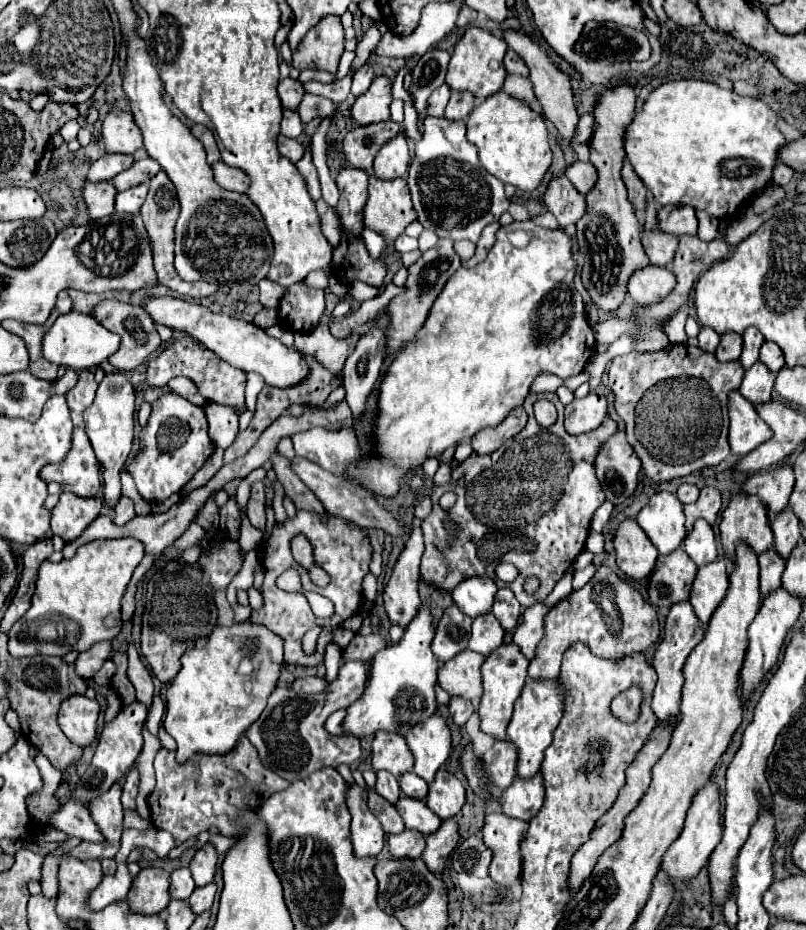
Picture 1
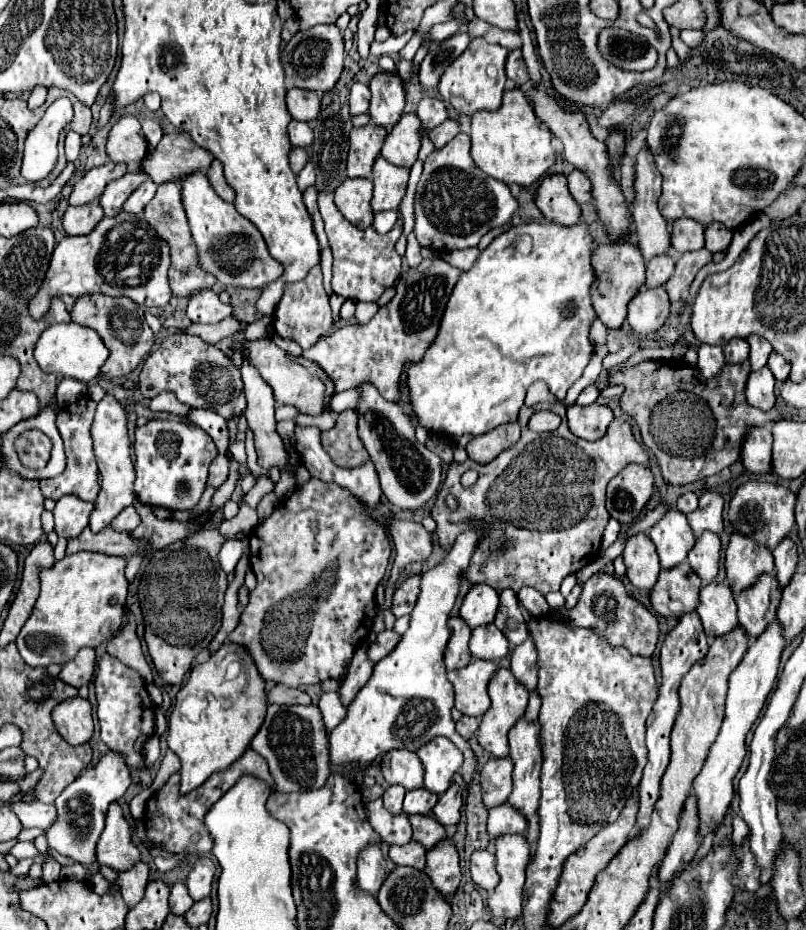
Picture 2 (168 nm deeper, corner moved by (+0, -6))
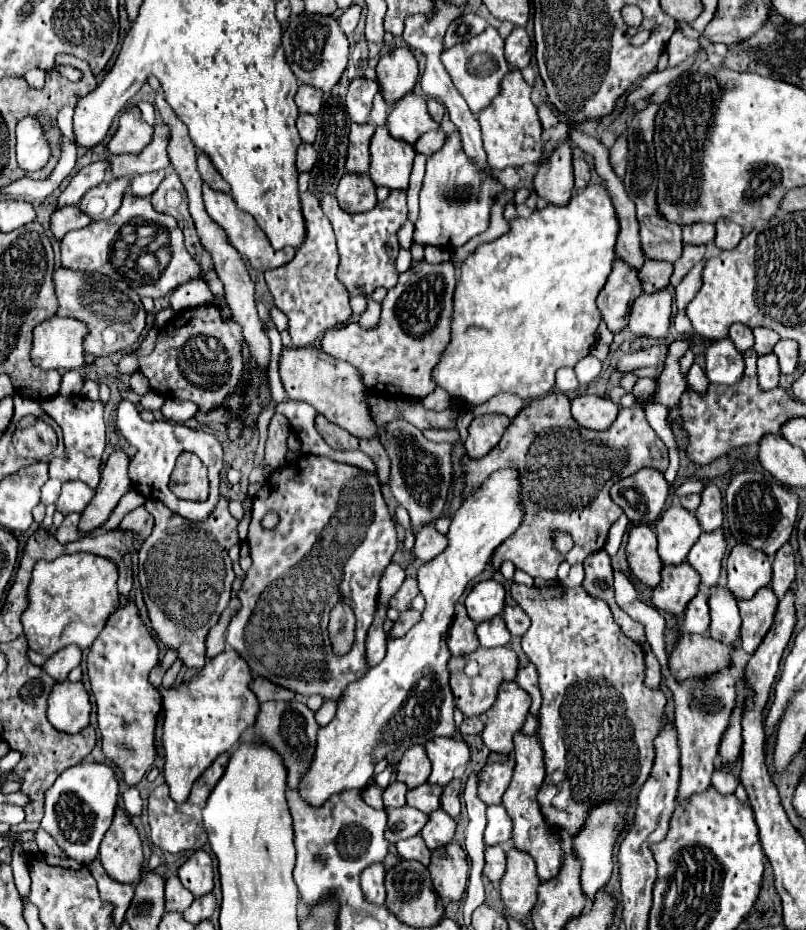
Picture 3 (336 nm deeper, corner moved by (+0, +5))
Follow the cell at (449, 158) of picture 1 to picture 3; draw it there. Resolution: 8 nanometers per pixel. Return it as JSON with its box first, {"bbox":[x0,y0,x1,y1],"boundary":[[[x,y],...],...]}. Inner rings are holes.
{"bbox":[414,132,504,248],"boundary":[[[454,132],[446,138],[444,146],[426,162],[424,186],[420,192],[420,216],[416,220],[414,242],[420,246],[458,248],[472,236],[484,232],[490,220],[490,208],[496,196],[504,190],[498,180],[492,180],[466,158],[460,134]]]}

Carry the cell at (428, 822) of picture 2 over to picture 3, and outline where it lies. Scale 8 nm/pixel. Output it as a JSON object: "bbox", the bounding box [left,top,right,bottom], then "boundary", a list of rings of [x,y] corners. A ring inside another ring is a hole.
{"bbox":[420,808,456,850],"boundary":[[[438,808],[436,812],[430,814],[430,820],[420,832],[420,836],[424,838],[430,850],[438,850],[454,840],[454,830],[456,830],[456,822],[446,812],[442,812],[442,808]]]}

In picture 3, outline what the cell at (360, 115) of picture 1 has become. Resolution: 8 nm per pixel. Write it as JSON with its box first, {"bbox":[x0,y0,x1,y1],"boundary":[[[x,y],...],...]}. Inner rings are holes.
{"bbox":[376,48,418,106],"boundary":[[[394,48],[390,54],[384,54],[378,60],[376,72],[384,100],[390,106],[412,92],[414,84],[418,82],[418,62],[410,48]]]}

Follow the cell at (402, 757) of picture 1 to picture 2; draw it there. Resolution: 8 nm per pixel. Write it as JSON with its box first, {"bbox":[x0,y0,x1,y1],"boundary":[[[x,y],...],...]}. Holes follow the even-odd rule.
{"bbox":[380,751,422,789],"boundary":[[[388,751],[380,761],[382,775],[390,785],[402,785],[404,789],[422,787],[422,763],[414,751]]]}

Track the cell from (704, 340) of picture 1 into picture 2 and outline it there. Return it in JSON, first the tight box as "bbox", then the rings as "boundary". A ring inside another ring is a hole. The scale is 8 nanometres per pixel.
{"bbox":[698,345,724,379],"boundary":[[[700,345],[698,347],[698,369],[706,379],[718,375],[720,367],[724,367],[724,353],[718,345]]]}

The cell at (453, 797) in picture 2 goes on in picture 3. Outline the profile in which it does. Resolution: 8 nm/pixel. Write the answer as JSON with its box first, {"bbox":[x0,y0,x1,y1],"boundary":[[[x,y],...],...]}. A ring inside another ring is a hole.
{"bbox":[440,780,462,820],"boundary":[[[452,780],[444,792],[442,792],[442,798],[440,798],[440,804],[442,804],[442,810],[446,814],[450,814],[454,820],[458,820],[460,816],[460,788],[462,788],[462,782],[460,780]]]}

